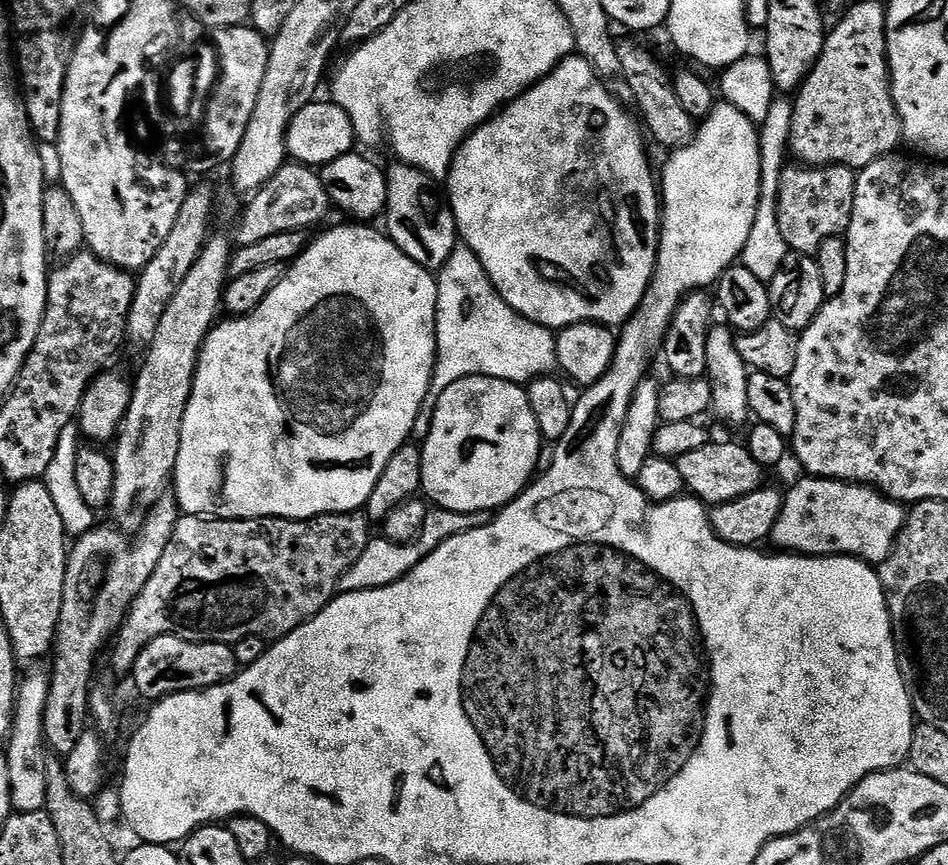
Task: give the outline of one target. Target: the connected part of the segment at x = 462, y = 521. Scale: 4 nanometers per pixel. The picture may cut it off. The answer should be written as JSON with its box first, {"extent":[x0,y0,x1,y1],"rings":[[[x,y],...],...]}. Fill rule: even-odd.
{"extent":[339,507,489,593],"rings":[[[433,507],[422,526],[422,534],[414,542],[395,544],[383,538],[369,539],[366,550],[362,550],[362,558],[358,558],[358,562],[354,562],[354,566],[350,566],[350,570],[346,570],[346,574],[340,579],[339,591],[341,593],[362,592],[390,586],[406,574],[410,574],[427,556],[434,554],[444,542],[463,532],[486,526],[489,519],[489,513],[486,512],[451,512],[445,508]]]}

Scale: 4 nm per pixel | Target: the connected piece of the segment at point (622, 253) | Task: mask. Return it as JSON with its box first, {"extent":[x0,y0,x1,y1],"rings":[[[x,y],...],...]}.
{"extent":[446,54,662,330],"rings":[[[573,54],[562,61],[547,78],[523,92],[517,100],[513,100],[481,128],[476,129],[452,159],[452,169],[446,177],[446,199],[452,206],[459,239],[470,251],[478,254],[490,282],[503,300],[519,316],[541,324],[544,328],[561,330],[576,323],[623,326],[636,313],[646,290],[652,285],[656,255],[660,249],[662,196],[658,191],[657,177],[656,180],[652,177],[652,168],[648,165],[648,152],[644,149],[645,133],[637,117],[628,111],[629,109],[613,96],[611,87],[597,76],[590,62],[586,62],[579,54]]]}

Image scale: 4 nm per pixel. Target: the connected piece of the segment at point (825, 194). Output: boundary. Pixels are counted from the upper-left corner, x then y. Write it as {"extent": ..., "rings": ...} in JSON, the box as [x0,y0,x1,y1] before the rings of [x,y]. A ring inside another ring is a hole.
{"extent":[778,164,857,256],"rings":[[[841,164],[828,168],[807,166],[785,167],[780,173],[778,190],[778,226],[789,251],[802,256],[814,256],[824,241],[843,237],[854,214],[854,190],[857,173]]]}

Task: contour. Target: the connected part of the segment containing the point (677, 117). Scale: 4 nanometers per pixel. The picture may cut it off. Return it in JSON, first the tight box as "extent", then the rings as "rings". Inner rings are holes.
{"extent":[616,43,698,150],"rings":[[[617,43],[616,53],[618,62],[622,62],[622,79],[634,93],[632,104],[647,135],[651,139],[653,136],[662,147],[668,148],[667,150],[686,146],[696,137],[698,124],[690,118],[690,114],[686,114],[686,110],[682,110],[682,102],[678,98],[676,85],[670,72],[668,76],[667,70],[655,60],[652,53],[647,52],[640,44]]]}

